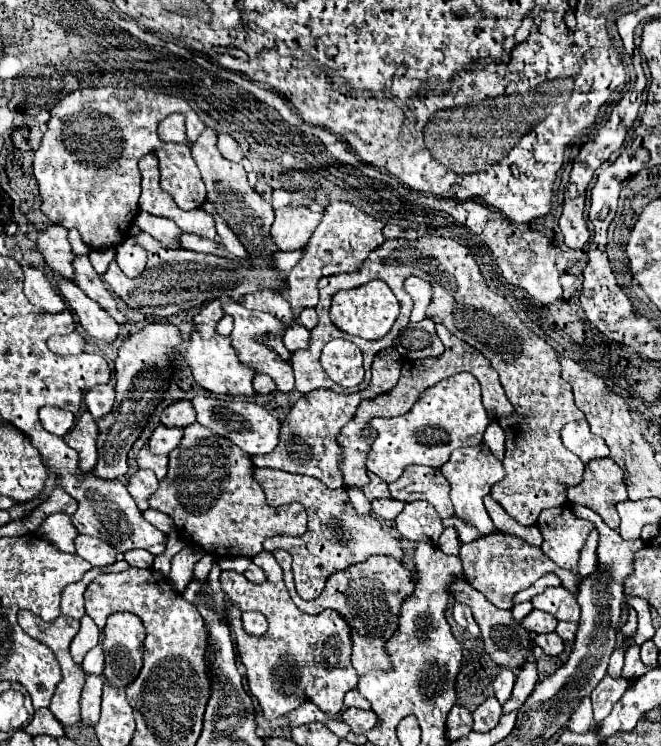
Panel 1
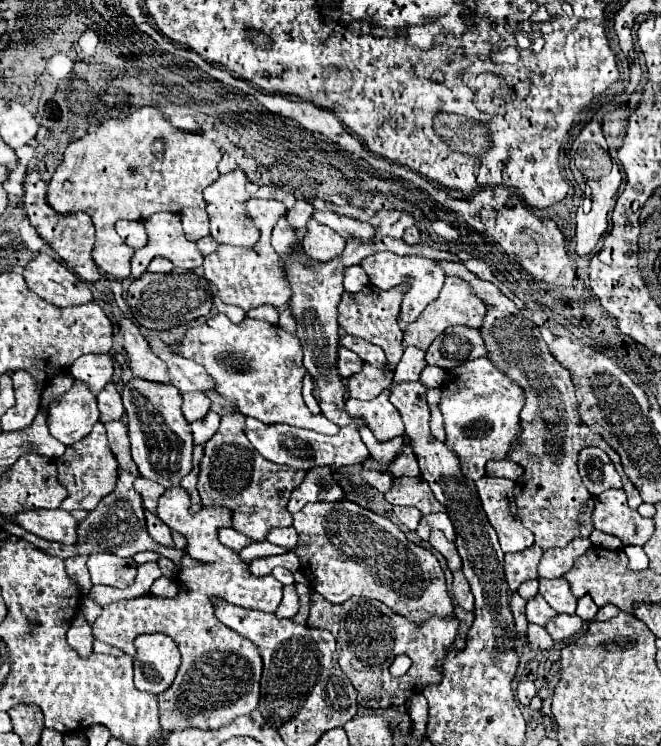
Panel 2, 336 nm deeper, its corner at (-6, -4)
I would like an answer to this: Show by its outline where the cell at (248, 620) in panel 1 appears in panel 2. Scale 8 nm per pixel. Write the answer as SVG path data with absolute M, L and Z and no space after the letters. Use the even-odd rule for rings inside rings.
M285 586L283 600L281 600L275 616L279 616L279 618L291 618L291 616L297 614L297 610L299 610L299 600L297 600L295 586Z

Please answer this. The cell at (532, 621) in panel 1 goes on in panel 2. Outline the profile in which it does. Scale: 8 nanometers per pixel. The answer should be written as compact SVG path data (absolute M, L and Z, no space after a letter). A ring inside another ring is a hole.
M535 596L533 600L527 602L527 620L531 624L539 624L539 626L545 626L557 612L543 600L543 596Z

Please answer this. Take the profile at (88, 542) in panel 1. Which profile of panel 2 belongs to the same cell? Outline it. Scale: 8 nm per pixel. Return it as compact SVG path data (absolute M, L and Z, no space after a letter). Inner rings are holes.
M111 552L91 554L87 560L87 568L91 572L93 584L107 584L115 588L131 586L137 572L137 566L133 560L119 558Z

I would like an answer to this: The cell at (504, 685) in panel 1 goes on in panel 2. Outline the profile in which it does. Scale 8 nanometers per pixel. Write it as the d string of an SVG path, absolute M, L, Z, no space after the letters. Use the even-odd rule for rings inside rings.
M523 680L523 682L519 682L519 686L517 686L517 698L519 698L519 702L525 704L525 706L531 702L531 698L535 696L535 692L537 692L537 688L535 688L535 684L529 682L529 680Z

